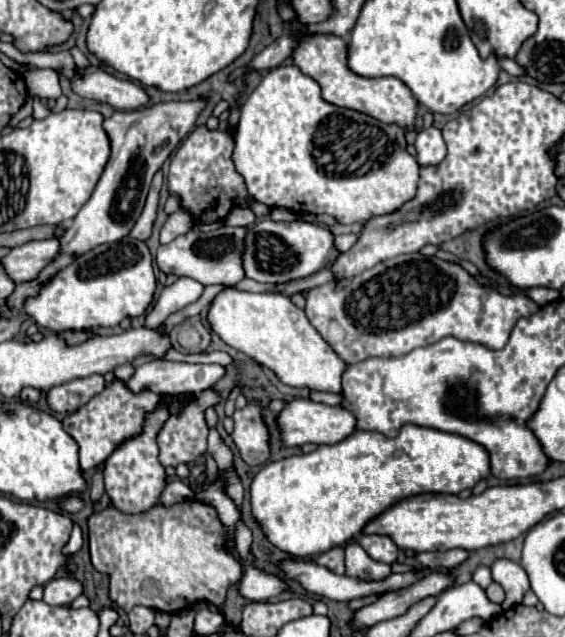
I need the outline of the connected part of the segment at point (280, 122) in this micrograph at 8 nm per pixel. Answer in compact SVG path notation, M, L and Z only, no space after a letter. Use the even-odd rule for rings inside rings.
M296 65L272 69L242 105L232 161L236 171L244 177L248 195L254 201L268 207L284 207L294 213L326 213L344 225L394 213L394 209L400 209L406 201L416 197L420 181L420 165L406 151L402 127L386 125L358 111L326 103L320 97L320 85Z

